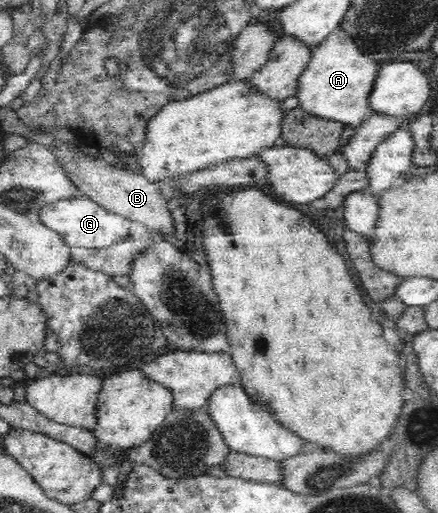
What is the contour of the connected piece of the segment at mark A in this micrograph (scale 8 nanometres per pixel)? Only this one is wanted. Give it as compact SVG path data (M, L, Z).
M340 29L315 47L313 59L301 77L301 87L296 94L300 106L310 113L357 127L373 111L371 99L384 64L361 51L355 39Z

